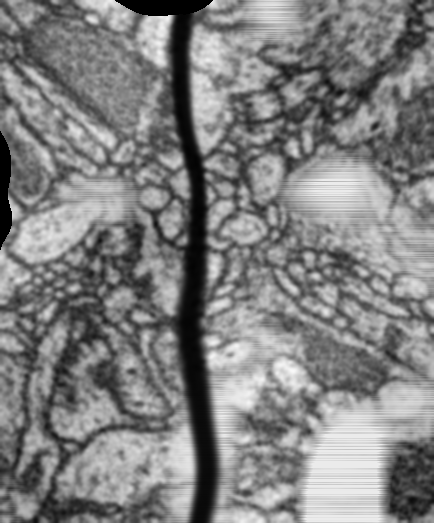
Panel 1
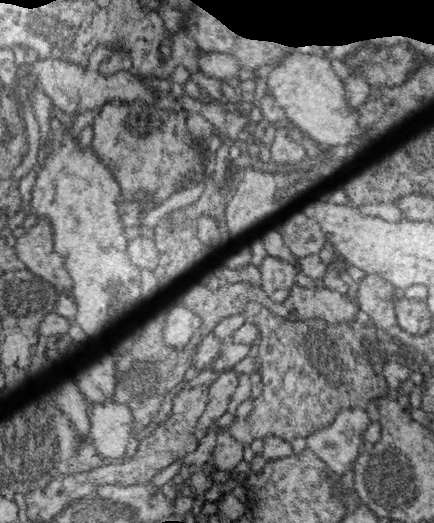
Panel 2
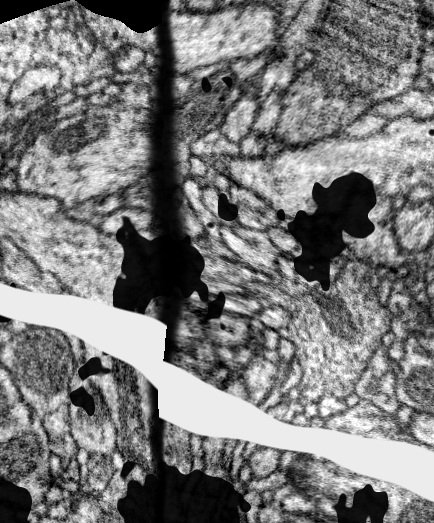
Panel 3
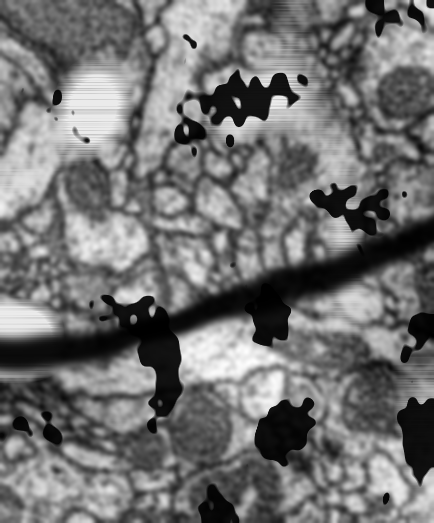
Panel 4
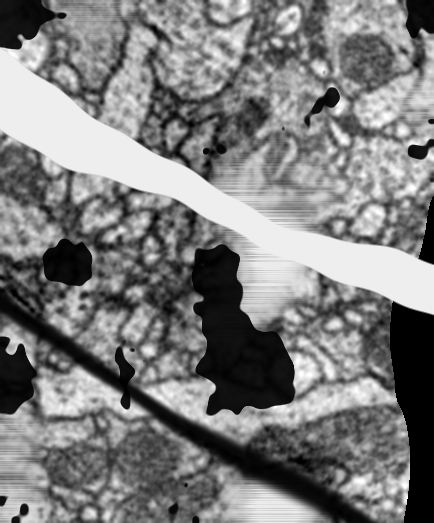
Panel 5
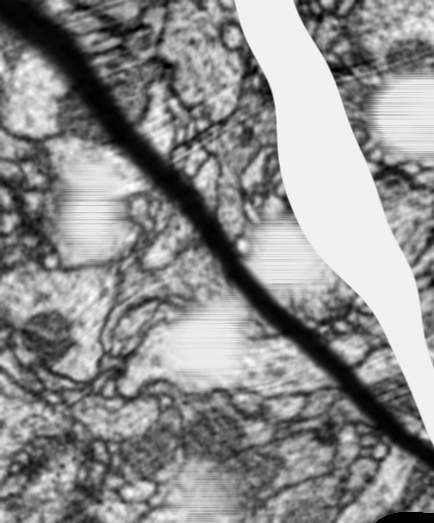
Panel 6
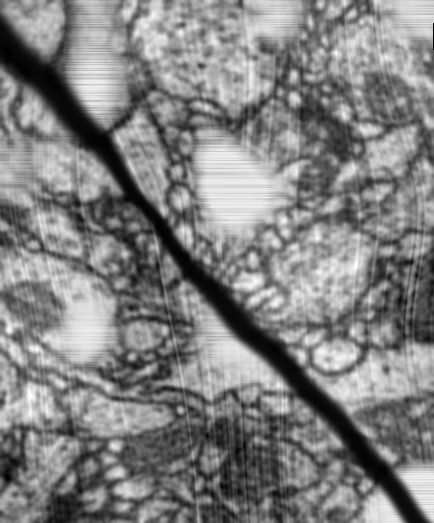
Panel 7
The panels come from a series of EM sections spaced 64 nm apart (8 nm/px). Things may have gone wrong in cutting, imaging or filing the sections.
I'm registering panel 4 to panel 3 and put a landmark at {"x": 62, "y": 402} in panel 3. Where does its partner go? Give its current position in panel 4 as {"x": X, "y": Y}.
{"x": 238, "y": 424}

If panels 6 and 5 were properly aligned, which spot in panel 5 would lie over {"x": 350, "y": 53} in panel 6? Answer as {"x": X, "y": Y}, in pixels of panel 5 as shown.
{"x": 311, "y": 42}

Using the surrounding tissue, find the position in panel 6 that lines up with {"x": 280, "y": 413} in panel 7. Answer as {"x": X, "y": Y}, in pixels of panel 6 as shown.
{"x": 282, "y": 414}

